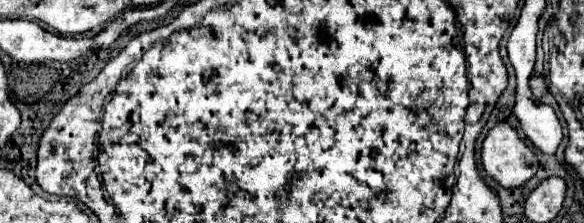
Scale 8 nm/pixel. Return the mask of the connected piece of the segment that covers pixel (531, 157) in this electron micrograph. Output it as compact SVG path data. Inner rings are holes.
M498 123L488 131L482 145L482 161L488 175L508 189L530 181L540 167L534 151L506 123Z

